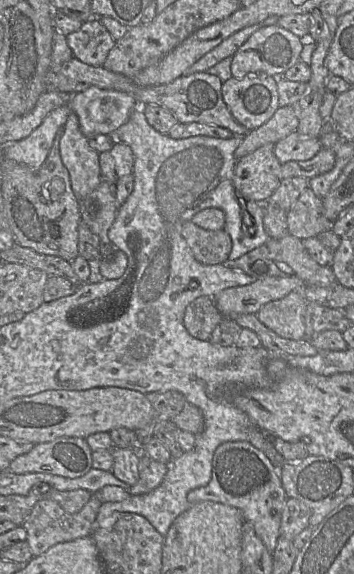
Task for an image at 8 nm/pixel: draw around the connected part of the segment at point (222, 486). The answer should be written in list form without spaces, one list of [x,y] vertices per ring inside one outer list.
[[[228,441],[220,444],[212,459],[212,478],[204,486],[187,494],[190,505],[212,501],[237,508],[245,522],[250,522],[256,535],[273,554],[280,536],[282,513],[287,501],[279,470],[264,452],[247,441]]]

